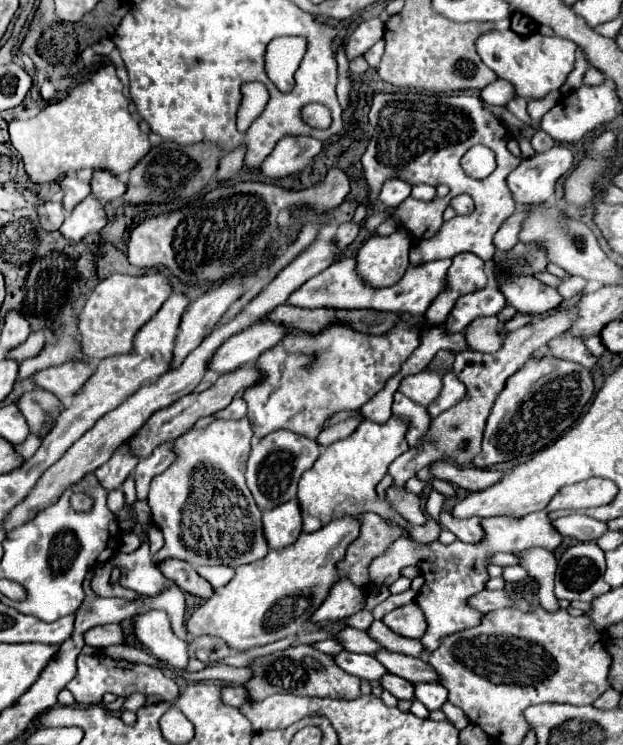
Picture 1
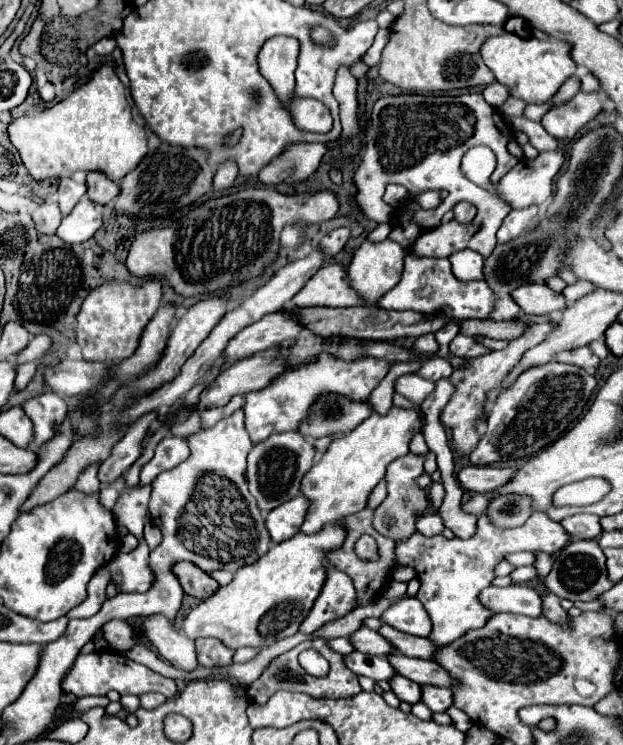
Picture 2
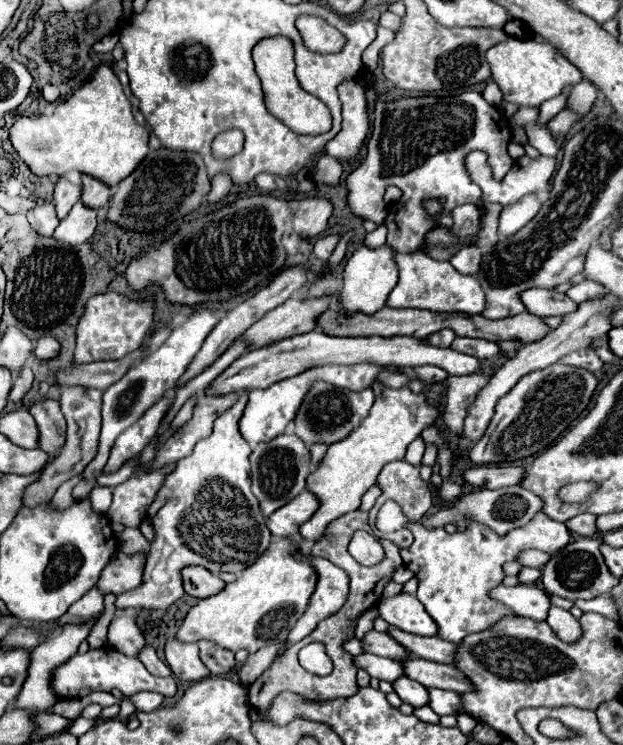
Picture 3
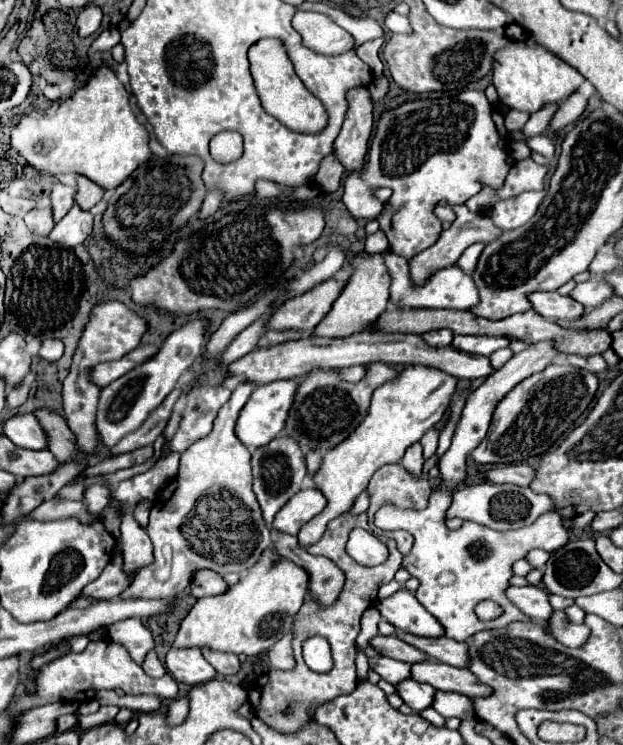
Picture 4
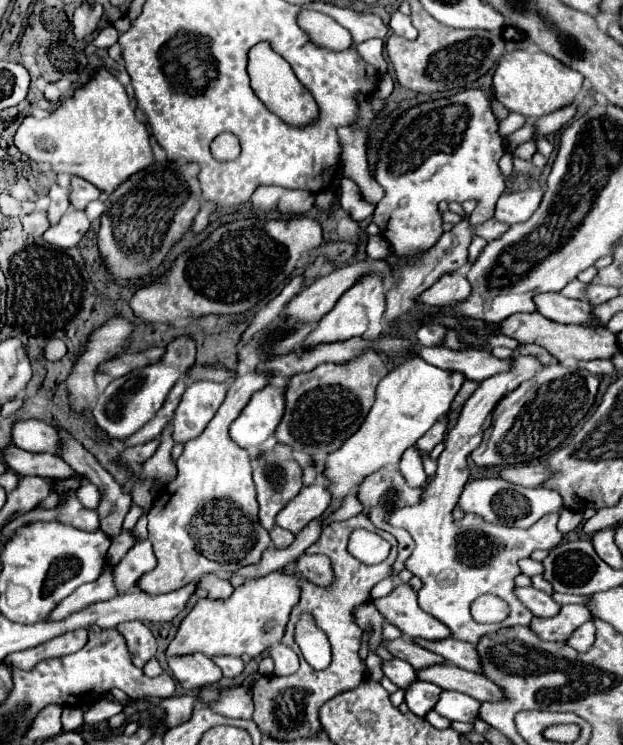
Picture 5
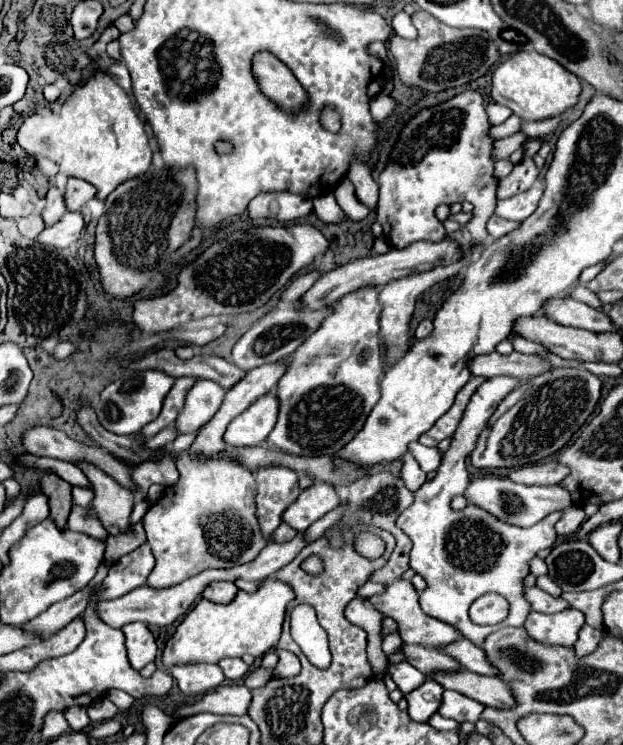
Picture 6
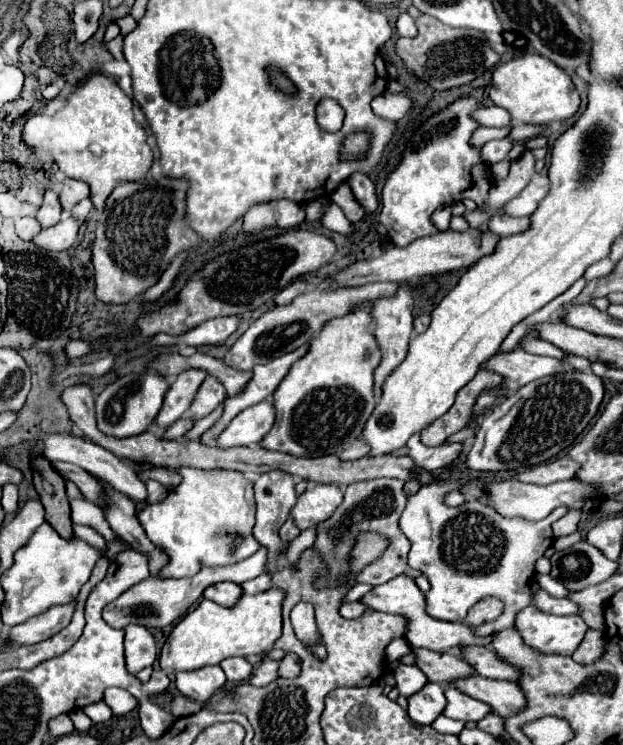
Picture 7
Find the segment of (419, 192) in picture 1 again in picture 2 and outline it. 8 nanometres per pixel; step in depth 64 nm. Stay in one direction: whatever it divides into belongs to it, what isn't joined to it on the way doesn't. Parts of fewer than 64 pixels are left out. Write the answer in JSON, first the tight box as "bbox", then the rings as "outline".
{"bbox":[416,192,440,208],"outline":[[[420,192],[420,196],[416,196],[416,202],[422,206],[422,208],[436,208],[440,204],[440,196],[438,192]]]}

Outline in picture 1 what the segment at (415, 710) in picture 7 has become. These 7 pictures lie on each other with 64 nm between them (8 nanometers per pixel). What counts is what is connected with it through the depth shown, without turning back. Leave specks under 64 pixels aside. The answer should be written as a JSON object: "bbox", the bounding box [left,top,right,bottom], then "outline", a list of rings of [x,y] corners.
{"bbox":[380,674,414,700],"outline":[[[384,674],[380,680],[380,686],[390,694],[394,694],[398,700],[414,700],[414,686],[400,676]]]}

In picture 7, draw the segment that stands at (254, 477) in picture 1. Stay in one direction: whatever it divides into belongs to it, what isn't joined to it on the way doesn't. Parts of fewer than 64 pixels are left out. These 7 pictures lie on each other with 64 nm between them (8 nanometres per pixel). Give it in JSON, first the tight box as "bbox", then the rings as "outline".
{"bbox":[254,470,296,556],"outline":[[[272,470],[260,474],[254,482],[256,492],[256,540],[270,550],[270,556],[278,556],[284,542],[278,536],[280,526],[288,520],[290,508],[296,504],[296,480],[288,472]]]}

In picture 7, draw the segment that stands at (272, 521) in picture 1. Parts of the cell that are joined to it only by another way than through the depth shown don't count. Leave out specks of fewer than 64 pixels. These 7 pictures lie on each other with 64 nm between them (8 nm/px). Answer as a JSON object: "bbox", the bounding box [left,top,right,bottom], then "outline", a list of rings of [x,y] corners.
{"bbox":[290,484,342,530],"outline":[[[312,484],[304,494],[298,496],[298,504],[292,508],[290,518],[300,530],[328,520],[342,502],[340,492],[342,490],[332,484]]]}

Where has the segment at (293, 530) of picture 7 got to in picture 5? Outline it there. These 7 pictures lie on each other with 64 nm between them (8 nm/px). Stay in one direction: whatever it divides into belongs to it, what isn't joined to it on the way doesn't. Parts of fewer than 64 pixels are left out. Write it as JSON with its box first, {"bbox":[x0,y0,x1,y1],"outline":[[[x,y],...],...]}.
{"bbox":[270,526,294,550],"outline":[[[274,526],[270,530],[270,538],[272,538],[272,546],[280,550],[280,548],[286,548],[294,540],[294,534],[290,534],[288,530],[282,530],[280,526]]]}

